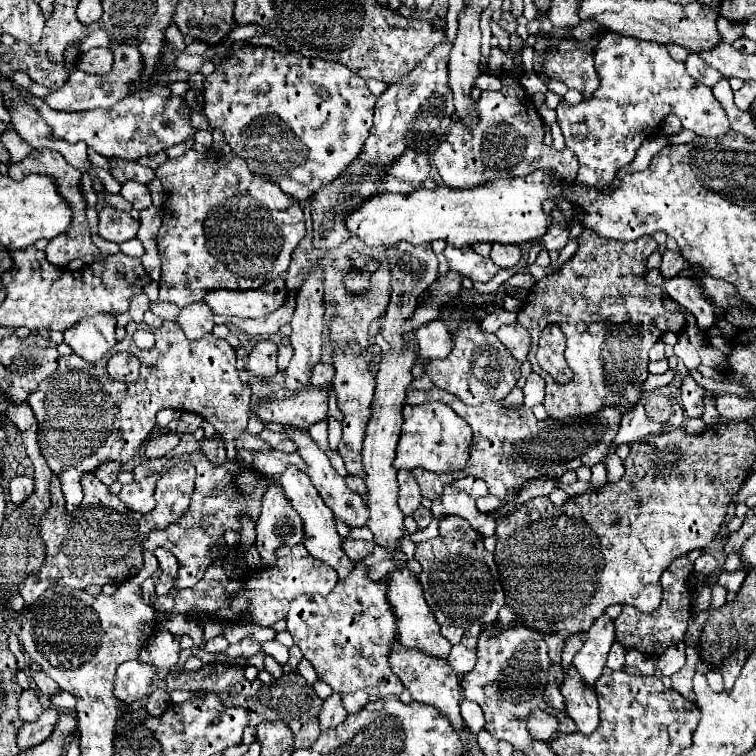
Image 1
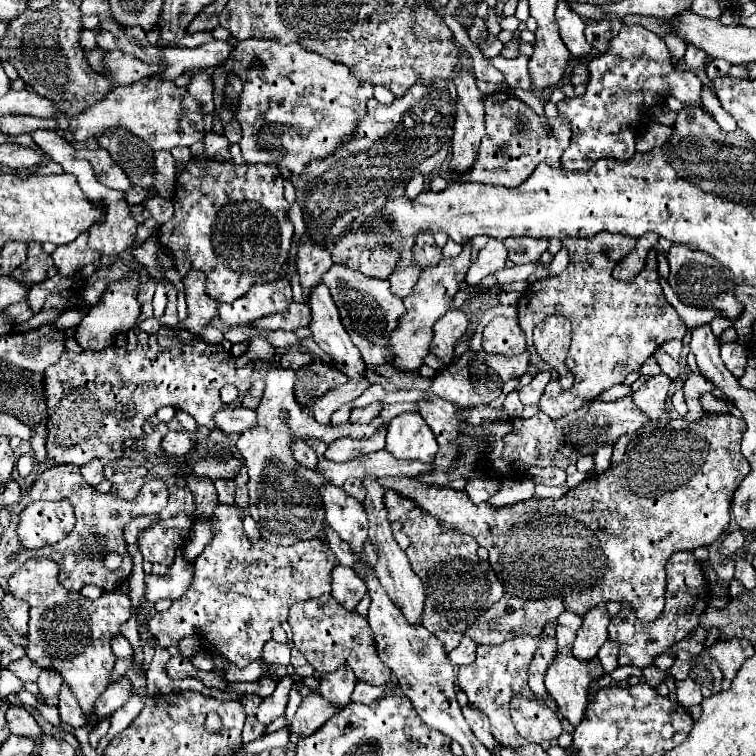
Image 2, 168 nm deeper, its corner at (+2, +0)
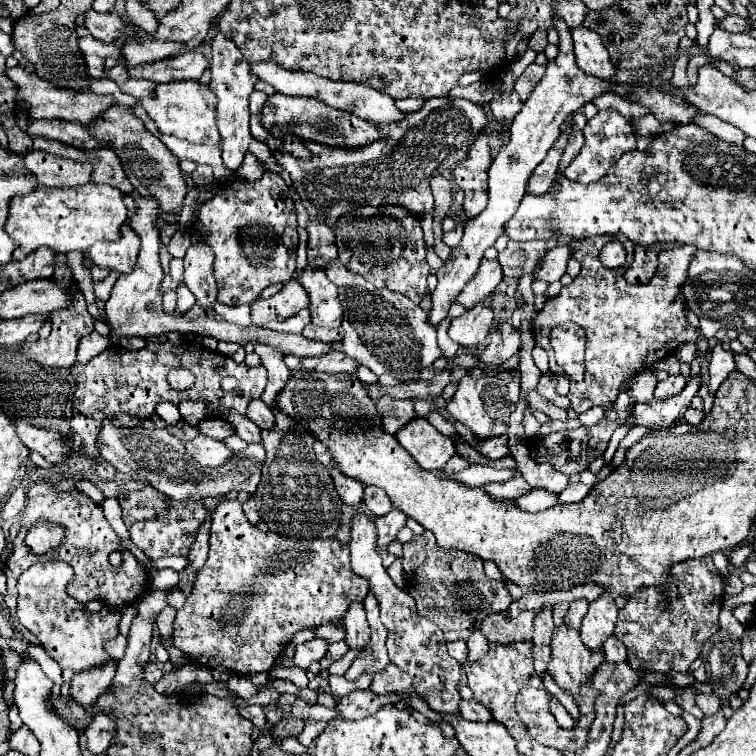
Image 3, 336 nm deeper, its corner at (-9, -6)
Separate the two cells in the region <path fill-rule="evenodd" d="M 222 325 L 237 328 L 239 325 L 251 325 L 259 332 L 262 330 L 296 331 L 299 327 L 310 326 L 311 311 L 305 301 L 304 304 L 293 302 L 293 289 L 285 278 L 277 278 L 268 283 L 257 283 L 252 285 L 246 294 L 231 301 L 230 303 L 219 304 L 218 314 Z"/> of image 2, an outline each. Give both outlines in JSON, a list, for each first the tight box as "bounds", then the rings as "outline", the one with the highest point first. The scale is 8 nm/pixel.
[{"bounds":[218,278,293,328],"outline":[[[277,278],[268,283],[252,285],[246,294],[231,301],[219,304],[218,314],[222,325],[237,328],[251,325],[267,315],[281,313],[293,302],[293,289],[285,278]]]},{"bounds":[251,301,311,332],"outline":[[[305,301],[304,304],[294,303],[281,313],[267,315],[251,323],[259,332],[262,330],[296,331],[299,327],[310,326],[311,311]]]}]

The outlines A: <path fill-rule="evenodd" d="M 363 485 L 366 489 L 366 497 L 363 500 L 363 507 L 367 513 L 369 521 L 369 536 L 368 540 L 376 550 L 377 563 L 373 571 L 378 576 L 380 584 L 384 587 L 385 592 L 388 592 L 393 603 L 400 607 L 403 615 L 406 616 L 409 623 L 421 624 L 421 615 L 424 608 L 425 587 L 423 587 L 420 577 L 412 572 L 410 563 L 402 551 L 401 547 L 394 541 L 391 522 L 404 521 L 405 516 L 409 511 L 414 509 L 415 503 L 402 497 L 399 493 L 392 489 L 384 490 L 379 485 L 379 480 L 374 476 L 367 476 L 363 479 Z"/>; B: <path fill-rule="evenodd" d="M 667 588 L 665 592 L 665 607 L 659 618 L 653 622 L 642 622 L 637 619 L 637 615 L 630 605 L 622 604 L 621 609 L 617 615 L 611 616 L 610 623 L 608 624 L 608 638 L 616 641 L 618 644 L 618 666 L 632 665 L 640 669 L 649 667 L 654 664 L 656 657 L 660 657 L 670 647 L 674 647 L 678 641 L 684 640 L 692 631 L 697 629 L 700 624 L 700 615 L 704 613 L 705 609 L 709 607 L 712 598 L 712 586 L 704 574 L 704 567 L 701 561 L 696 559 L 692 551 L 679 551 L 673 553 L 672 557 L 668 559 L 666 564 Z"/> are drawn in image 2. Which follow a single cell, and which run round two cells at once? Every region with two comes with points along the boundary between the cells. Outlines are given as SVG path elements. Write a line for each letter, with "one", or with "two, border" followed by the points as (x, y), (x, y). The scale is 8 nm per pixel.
A: two, border (385, 490), (383, 492), (383, 506), (387, 517), (391, 521)
B: one

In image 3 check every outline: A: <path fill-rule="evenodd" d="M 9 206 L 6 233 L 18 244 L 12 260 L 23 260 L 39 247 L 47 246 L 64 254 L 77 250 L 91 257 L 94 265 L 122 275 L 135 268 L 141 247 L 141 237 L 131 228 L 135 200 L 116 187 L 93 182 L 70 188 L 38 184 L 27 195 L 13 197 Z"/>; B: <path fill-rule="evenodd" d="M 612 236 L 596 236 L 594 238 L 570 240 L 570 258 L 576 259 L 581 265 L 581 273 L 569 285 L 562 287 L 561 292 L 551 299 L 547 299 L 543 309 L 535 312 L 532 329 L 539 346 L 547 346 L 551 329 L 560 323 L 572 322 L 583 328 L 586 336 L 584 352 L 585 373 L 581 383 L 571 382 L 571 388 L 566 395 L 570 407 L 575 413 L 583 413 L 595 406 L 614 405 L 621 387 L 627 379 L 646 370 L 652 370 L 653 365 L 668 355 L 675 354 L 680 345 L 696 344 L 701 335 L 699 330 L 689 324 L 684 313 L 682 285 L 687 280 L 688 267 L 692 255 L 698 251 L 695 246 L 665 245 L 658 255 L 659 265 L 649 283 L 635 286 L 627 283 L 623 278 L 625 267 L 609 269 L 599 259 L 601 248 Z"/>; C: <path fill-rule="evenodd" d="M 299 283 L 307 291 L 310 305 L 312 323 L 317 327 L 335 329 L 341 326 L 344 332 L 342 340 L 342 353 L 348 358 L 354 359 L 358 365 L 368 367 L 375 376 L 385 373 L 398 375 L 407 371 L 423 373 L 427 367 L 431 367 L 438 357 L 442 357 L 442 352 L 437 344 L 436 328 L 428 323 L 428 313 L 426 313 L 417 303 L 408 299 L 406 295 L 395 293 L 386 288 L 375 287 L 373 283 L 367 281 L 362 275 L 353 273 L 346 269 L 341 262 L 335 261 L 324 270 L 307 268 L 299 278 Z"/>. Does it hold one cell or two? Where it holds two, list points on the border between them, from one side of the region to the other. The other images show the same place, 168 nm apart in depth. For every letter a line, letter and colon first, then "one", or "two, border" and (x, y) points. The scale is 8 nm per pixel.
A: two, border (123, 194), (127, 216), (120, 226), (120, 236), (115, 241), (96, 241), (87, 254)
B: one
C: two, border (324, 270), (326, 276), (335, 285), (337, 297), (342, 307), (340, 325)

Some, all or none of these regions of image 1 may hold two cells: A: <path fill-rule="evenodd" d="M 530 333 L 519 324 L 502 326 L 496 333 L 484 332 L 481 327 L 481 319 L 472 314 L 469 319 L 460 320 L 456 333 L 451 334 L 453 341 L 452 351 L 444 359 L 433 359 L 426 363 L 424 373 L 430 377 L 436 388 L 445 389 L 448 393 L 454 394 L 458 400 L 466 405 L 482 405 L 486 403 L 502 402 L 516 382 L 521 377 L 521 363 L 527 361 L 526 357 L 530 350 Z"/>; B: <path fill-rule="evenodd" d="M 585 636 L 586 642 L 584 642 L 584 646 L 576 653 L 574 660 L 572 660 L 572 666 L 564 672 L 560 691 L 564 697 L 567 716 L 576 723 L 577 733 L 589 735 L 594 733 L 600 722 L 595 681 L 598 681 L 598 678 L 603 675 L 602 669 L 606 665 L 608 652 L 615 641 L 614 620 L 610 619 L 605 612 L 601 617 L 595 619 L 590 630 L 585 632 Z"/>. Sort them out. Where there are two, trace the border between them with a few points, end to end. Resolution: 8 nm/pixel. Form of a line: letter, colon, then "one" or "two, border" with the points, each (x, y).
A: two, border (495, 333), (495, 336), (503, 346), (521, 362)
B: two, border (572, 666), (581, 678), (594, 688)

